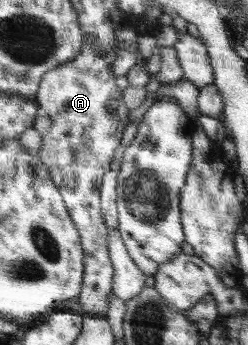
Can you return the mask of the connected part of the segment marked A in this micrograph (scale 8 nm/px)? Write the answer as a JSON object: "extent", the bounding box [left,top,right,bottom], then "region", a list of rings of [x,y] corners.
{"extent":[33,36,130,319],"region":[[[86,36],[82,40],[80,54],[76,55],[75,59],[71,59],[71,61],[64,63],[63,66],[43,75],[34,99],[39,104],[37,117],[35,117],[33,125],[35,130],[41,134],[38,156],[43,165],[47,167],[53,183],[58,187],[67,212],[80,235],[81,247],[83,247],[83,286],[72,305],[80,313],[95,315],[99,319],[106,319],[107,309],[109,309],[109,297],[113,295],[114,269],[109,257],[107,245],[108,229],[102,215],[100,187],[104,173],[110,169],[113,152],[120,145],[123,130],[129,123],[127,116],[130,111],[127,110],[127,106],[123,103],[122,90],[117,86],[116,77],[105,61],[105,57],[97,49],[95,41],[91,43]]]}

